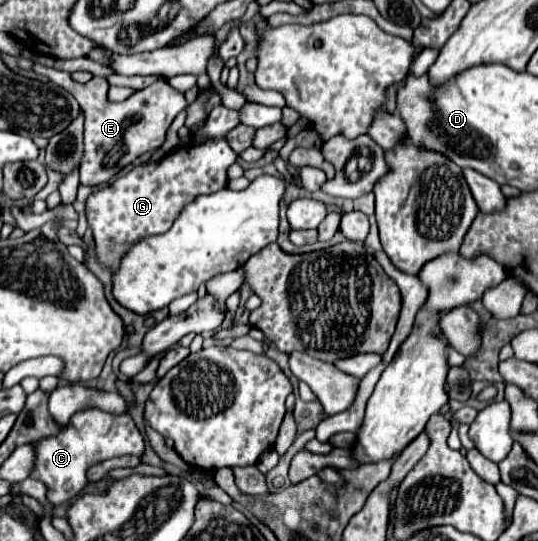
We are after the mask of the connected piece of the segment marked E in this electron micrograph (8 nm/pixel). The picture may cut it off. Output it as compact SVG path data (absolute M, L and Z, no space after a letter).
M38 63L34 65L34 71L46 75L50 81L72 93L80 103L80 109L84 109L84 159L80 165L82 185L106 183L134 159L158 149L164 143L174 117L186 107L184 93L172 89L166 81L156 81L146 89L134 91L128 99L112 103L108 101L110 83L104 77L92 77L88 83L78 83L70 73L42 67Z

